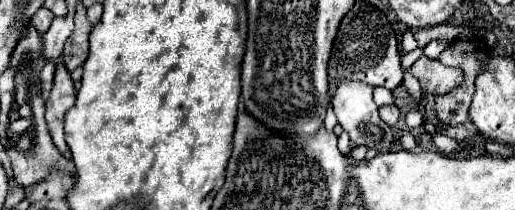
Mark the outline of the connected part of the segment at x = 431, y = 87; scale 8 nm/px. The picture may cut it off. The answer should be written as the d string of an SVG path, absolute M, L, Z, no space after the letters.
M421 55L411 65L411 73L419 79L423 93L433 93L433 95L447 93L451 91L451 87L463 81L463 73L459 73L459 69L445 67L437 59L429 59L425 55Z

